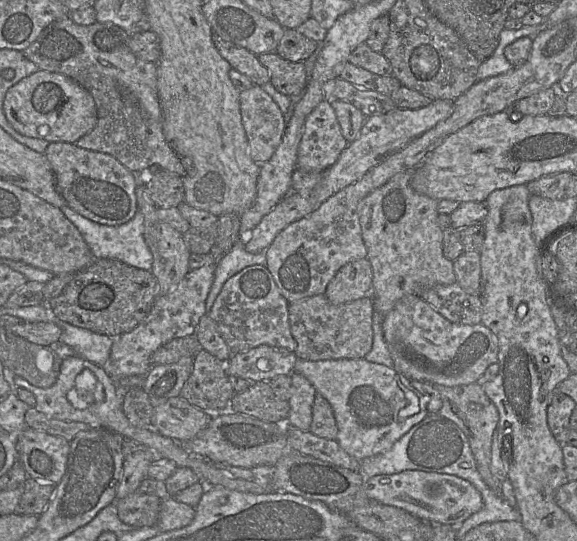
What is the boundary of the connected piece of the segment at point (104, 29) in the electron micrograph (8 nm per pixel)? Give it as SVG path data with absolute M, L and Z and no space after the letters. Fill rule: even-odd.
M69 16L48 25L22 53L40 70L73 79L94 98L97 123L76 146L109 154L135 174L145 174L150 166L158 165L183 177L184 165L163 133L157 64L138 59L129 47L130 37L113 23L80 25Z

